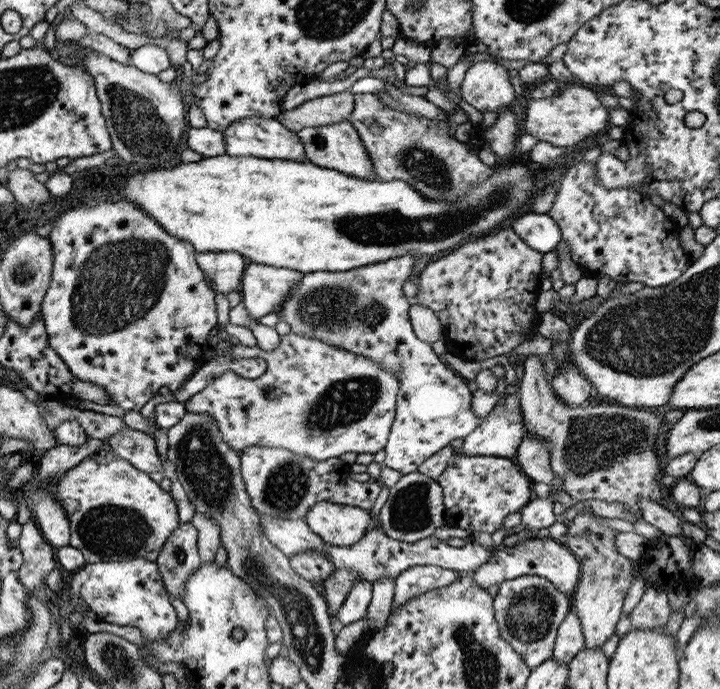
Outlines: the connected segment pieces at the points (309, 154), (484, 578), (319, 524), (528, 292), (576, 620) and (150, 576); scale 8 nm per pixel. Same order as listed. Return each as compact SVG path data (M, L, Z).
M348 120L335 122L328 126L310 126L296 131L296 136L299 136L304 143L305 155L310 160L310 163L327 169L339 170L342 174L361 178L361 180L377 178L372 159L358 131Z
M550 536L534 539L512 539L504 545L501 550L493 550L491 559L485 562L478 570L472 573L472 580L480 586L480 590L488 590L493 585L500 585L502 582L513 580L519 576L541 576L550 580L558 592L572 595L578 588L580 581L581 566L580 561L570 552L563 541L554 540Z
M316 502L305 516L312 532L332 546L356 544L371 528L368 510L333 502Z
M512 228L492 232L492 234L487 234L486 236L482 236L482 238L478 238L478 240L474 240L474 242L468 242L468 244L458 246L456 252L443 256L436 261L426 260L425 264L426 262L432 262L432 264L428 264L428 266L424 268L424 272L422 272L422 276L419 278L418 285L420 293L416 296L416 305L413 306L426 306L438 316L438 320L440 320L440 324L442 324L442 334L447 352L456 354L465 361L478 361L478 363L480 360L508 354L512 352L514 348L538 334L538 325L540 325L542 314L536 310L536 302L538 295L542 292L539 287L543 272L542 261L543 254L540 251L534 250L531 246L528 246Z
M573 609L565 616L565 619L557 628L555 649L553 656L557 661L567 664L585 646L583 628L578 613Z
M133 558L126 562L86 562L66 586L70 595L82 597L100 619L118 626L136 626L148 642L165 639L179 622L156 561Z

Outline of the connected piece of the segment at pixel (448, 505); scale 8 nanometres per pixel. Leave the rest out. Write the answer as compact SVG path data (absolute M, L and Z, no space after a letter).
M455 453L437 478L443 488L445 526L494 533L508 514L521 511L534 498L532 480L513 459L500 456L464 456Z

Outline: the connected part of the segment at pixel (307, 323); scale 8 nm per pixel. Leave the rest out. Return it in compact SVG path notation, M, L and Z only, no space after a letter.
M405 254L391 258L388 262L370 263L343 273L318 271L305 273L303 280L282 303L277 312L280 321L290 325L291 333L316 338L328 346L348 350L371 358L382 370L390 370L400 380L397 394L395 419L385 445L386 458L383 466L398 470L403 475L416 472L424 460L449 446L452 440L464 439L484 418L477 417L472 411L471 392L468 382L447 366L442 357L436 356L437 350L428 342L422 342L413 332L409 320L410 304L404 297L404 284L412 276L414 265L421 263L418 258Z

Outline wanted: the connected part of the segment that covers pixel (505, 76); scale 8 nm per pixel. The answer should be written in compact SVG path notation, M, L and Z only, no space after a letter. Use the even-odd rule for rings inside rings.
M492 60L474 63L464 75L461 98L482 114L498 112L511 105L516 92L508 72Z

